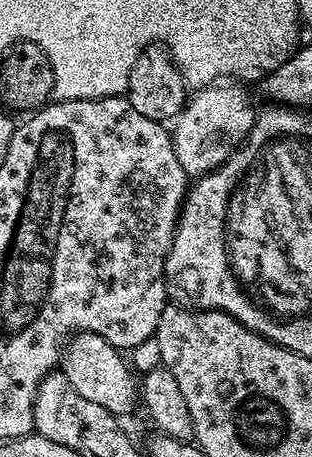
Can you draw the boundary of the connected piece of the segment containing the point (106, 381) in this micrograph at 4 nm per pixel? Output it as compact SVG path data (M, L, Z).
M79 332L69 341L68 351L60 361L60 372L81 397L96 402L117 418L125 418L133 410L134 404L136 408L139 403L140 392L136 387L136 376L134 380L122 356L123 353L113 348L104 338L91 332Z

